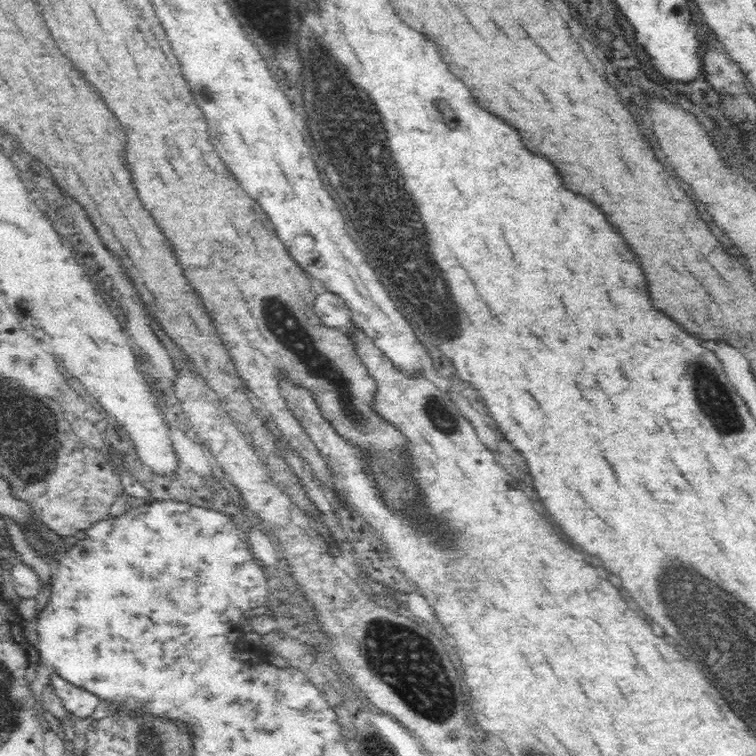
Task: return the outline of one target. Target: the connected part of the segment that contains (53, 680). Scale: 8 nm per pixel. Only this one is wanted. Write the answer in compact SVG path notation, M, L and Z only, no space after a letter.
M52 670L49 685L61 698L65 708L74 714L77 719L90 716L102 699L93 692L72 684L72 682L62 678L58 672Z

